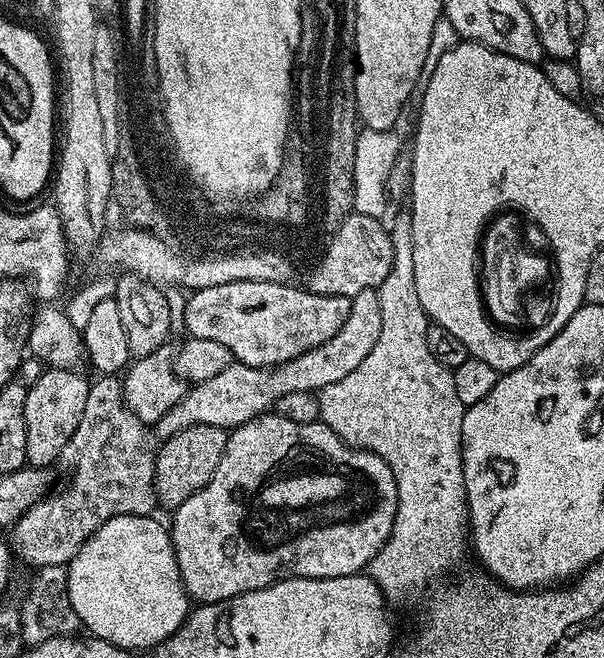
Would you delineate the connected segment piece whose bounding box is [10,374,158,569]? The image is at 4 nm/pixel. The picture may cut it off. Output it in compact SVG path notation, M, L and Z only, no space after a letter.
M100 374L88 385L86 407L82 410L82 422L74 430L74 438L66 442L58 461L59 467L68 471L69 484L61 492L53 491L39 500L10 528L10 547L17 557L32 564L33 569L42 566L67 565L82 550L82 546L110 518L115 516L151 516L157 511L158 501L154 474L156 452L151 431L132 413L124 401L124 382L116 374Z

